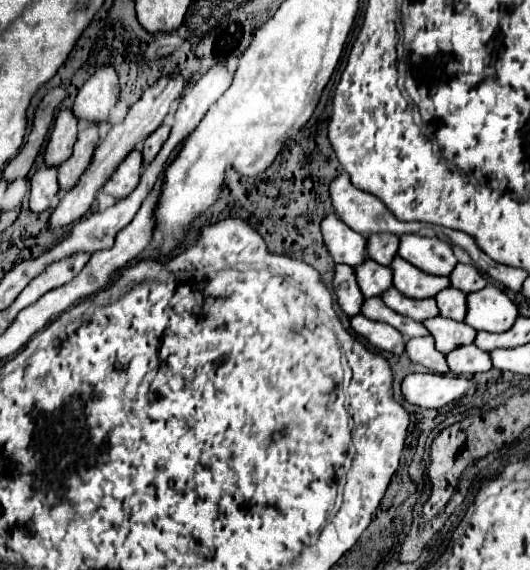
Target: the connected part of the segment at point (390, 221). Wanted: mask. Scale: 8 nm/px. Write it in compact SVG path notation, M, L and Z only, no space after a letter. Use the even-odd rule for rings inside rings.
M345 171L339 173L339 175L331 181L329 193L331 193L331 201L333 201L333 207L335 207L335 213L339 215L339 219L345 221L351 229L355 229L355 231L361 233L363 237L369 237L371 233L393 233L393 235L419 233L419 231L425 227L425 223L399 221L397 217L393 217L393 213L389 213L389 209L385 209L385 205L383 205L377 197L373 197L373 195L369 195L369 193L357 189L357 187L349 181L349 175L347 175Z

